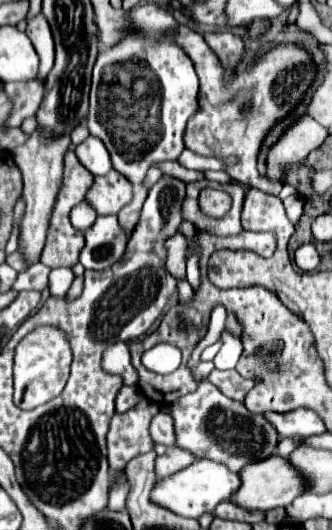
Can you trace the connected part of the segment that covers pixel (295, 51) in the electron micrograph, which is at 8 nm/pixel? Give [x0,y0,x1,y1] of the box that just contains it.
[175,25,315,185]

